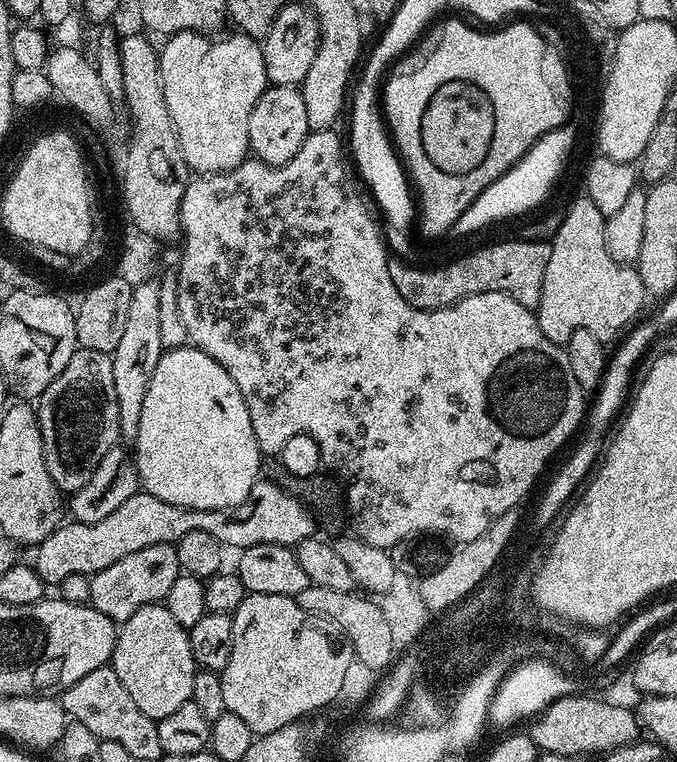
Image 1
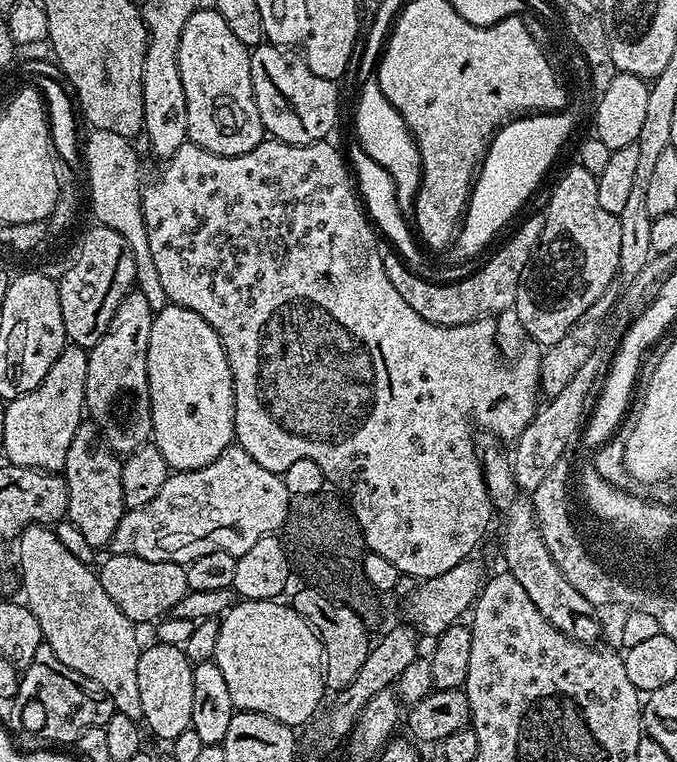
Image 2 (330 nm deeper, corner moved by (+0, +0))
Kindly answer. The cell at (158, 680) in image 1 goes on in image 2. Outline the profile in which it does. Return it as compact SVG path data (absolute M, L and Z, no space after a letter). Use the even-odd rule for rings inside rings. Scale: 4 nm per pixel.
M154 642L154 644L150 645L148 648L145 647L143 651L140 653L140 657L138 658L138 687L139 693L142 698L142 714L143 714L143 723L146 725L148 723L148 728L153 732L154 735L157 736L160 740L165 740L165 742L171 742L178 738L178 734L182 734L186 729L192 727L192 715L190 714L190 697L194 694L194 678L192 677L192 669L193 665L186 658L186 654L184 653L183 647L178 645L168 645L161 642Z

